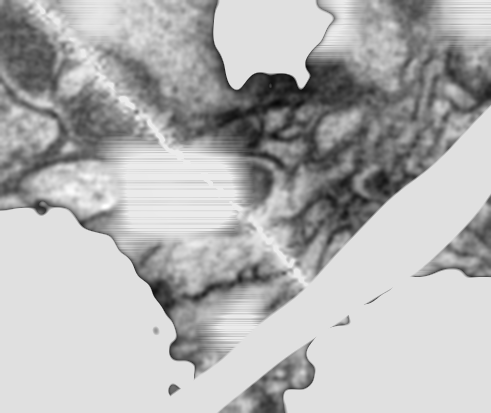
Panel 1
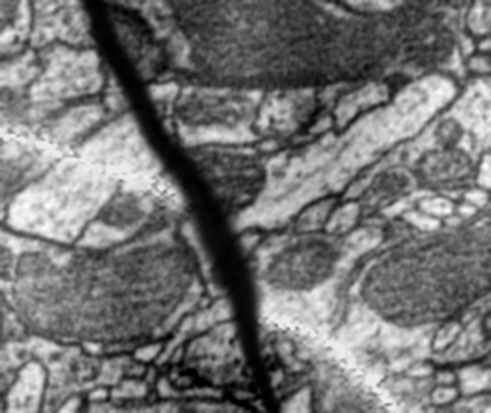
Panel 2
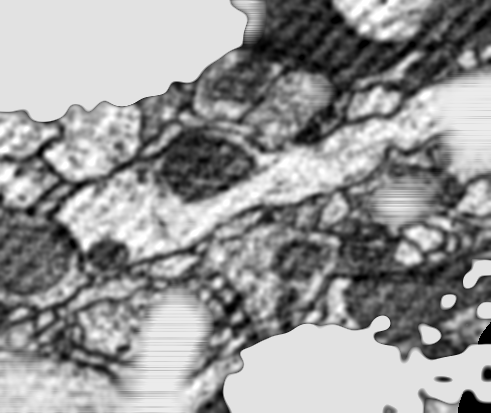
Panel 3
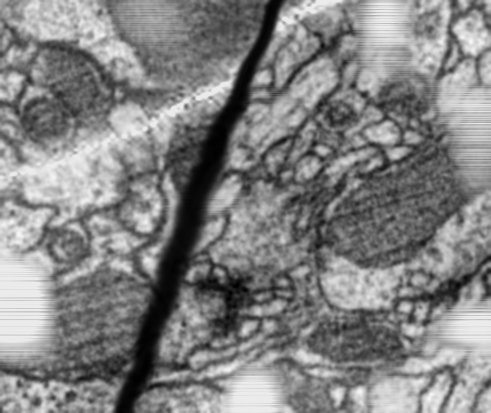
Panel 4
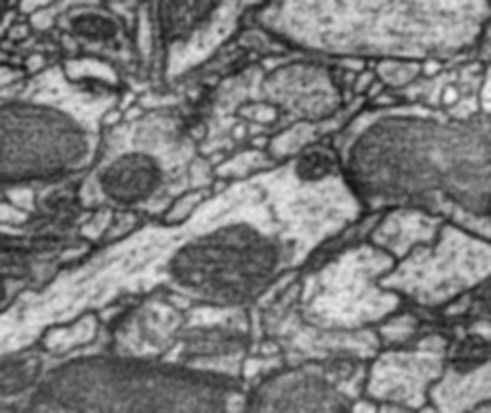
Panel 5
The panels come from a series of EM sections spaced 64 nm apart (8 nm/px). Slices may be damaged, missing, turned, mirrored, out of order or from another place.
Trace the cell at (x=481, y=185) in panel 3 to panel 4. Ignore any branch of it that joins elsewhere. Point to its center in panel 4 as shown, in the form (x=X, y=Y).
(x=454, y=84)

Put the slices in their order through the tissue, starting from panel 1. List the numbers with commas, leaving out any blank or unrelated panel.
1, 4, 2, 5, 3

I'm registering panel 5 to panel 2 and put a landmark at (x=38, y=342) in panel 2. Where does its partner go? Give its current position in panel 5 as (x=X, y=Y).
(x=484, y=124)

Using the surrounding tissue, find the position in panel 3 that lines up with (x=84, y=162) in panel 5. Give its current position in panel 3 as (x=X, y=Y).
(x=339, y=278)

